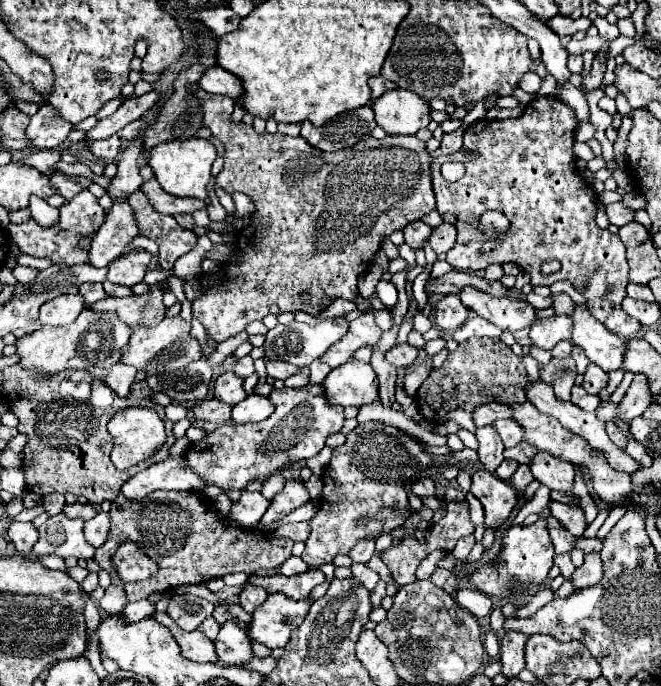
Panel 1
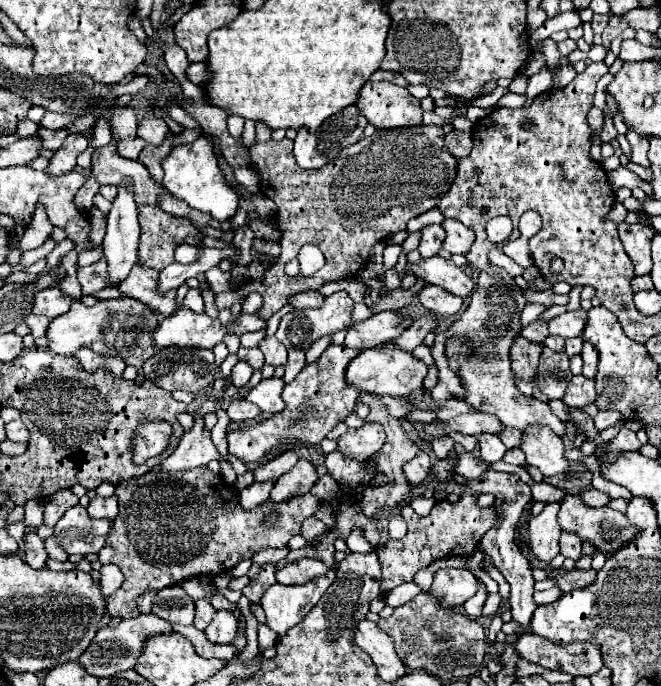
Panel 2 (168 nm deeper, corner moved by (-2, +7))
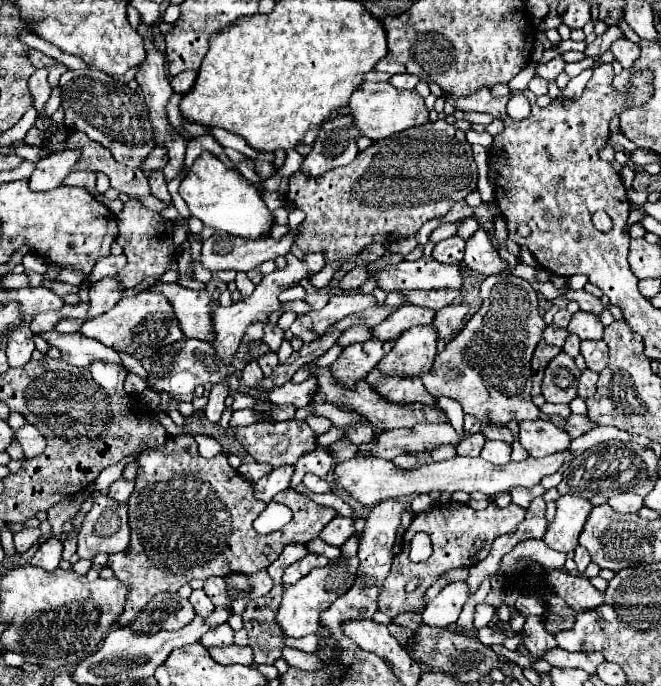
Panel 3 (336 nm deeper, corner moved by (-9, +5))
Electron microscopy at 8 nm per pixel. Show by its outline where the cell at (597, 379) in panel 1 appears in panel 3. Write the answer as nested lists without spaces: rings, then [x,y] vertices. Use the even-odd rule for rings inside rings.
[[[584,340],[580,346],[580,354],[584,356],[590,370],[600,372],[608,362],[608,350],[604,340]]]

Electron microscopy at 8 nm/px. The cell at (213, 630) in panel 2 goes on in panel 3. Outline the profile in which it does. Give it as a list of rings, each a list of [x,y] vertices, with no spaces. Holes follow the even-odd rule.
[[[228,622],[218,624],[214,628],[210,628],[202,638],[200,638],[202,646],[230,646],[234,642],[234,630],[230,628]]]

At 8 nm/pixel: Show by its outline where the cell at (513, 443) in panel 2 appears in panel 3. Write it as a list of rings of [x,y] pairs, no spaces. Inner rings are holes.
[[[484,426],[482,434],[486,436],[486,440],[502,440],[506,444],[512,444],[514,440],[514,432],[506,426]]]

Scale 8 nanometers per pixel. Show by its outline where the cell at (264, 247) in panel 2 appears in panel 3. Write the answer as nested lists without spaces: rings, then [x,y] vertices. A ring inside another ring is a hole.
[[[290,252],[290,254],[286,254],[285,257],[286,260],[288,260],[286,268],[282,268],[282,270],[276,268],[274,272],[266,274],[266,276],[262,278],[262,282],[256,286],[256,290],[252,292],[252,296],[248,296],[248,298],[244,298],[244,300],[238,300],[238,302],[232,304],[230,308],[222,308],[222,306],[220,306],[220,308],[216,308],[216,312],[212,314],[214,340],[210,342],[210,346],[214,346],[216,354],[218,354],[226,364],[228,364],[230,358],[236,354],[238,344],[240,344],[240,340],[242,340],[242,336],[246,334],[246,328],[248,328],[250,324],[254,324],[254,322],[268,322],[268,316],[270,316],[272,312],[276,312],[276,310],[278,310],[278,312],[288,312],[288,310],[292,310],[298,315],[311,310],[311,307],[302,300],[282,303],[278,300],[278,294],[280,294],[282,290],[286,290],[286,288],[298,284],[302,278],[310,278],[312,274],[320,272],[320,270],[324,268],[324,256],[322,256],[322,254],[308,254],[306,260],[298,260],[298,258]]]

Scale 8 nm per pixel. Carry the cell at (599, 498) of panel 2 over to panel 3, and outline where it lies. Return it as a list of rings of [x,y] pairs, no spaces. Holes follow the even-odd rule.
[[[632,492],[616,494],[608,498],[608,506],[616,512],[638,512],[642,508],[642,496],[636,496]]]

